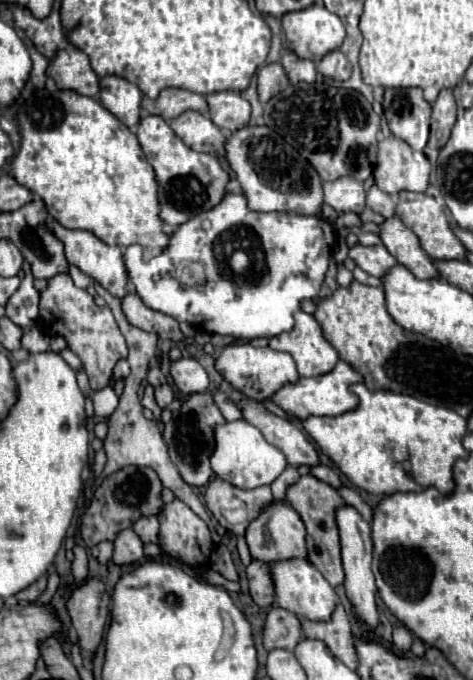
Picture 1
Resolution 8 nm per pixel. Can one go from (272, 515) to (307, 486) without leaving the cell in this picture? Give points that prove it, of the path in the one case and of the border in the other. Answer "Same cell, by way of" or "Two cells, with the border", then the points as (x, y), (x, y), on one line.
Two cells, with the border (288, 503), (299, 513), (299, 516), (302, 516), (303, 522), (305, 523), (308, 532), (308, 536), (306, 537), (306, 549), (308, 551), (308, 560)

